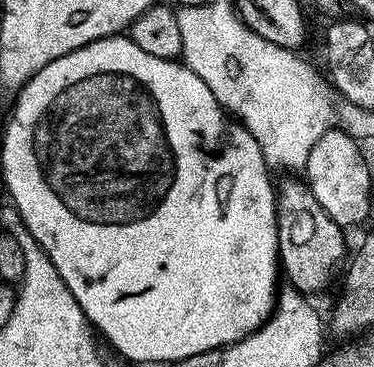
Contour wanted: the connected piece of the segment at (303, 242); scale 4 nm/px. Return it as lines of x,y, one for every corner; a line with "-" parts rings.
285,178
282,184
276,189
277,193
277,259
280,271
287,279
288,287
302,294
314,294
321,292
329,284
329,275
342,267
345,256
346,233
335,221
315,202
315,194
311,194
308,183
301,178

